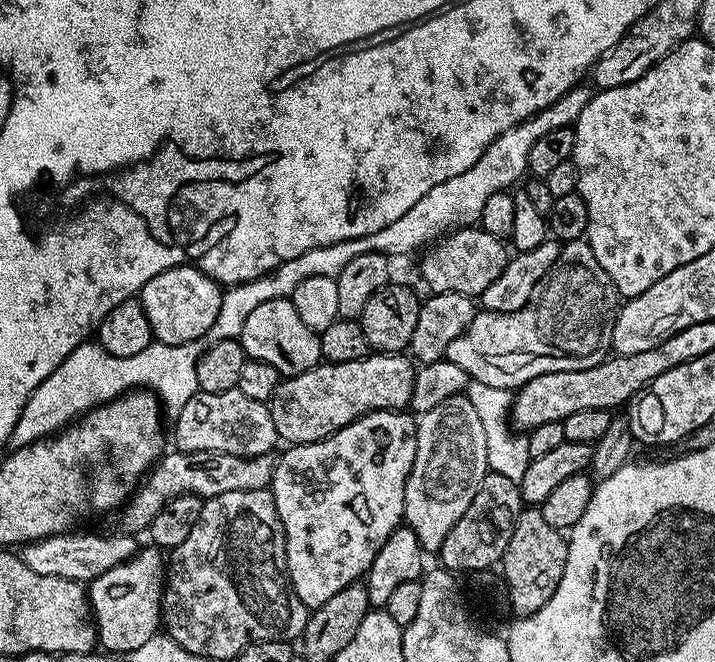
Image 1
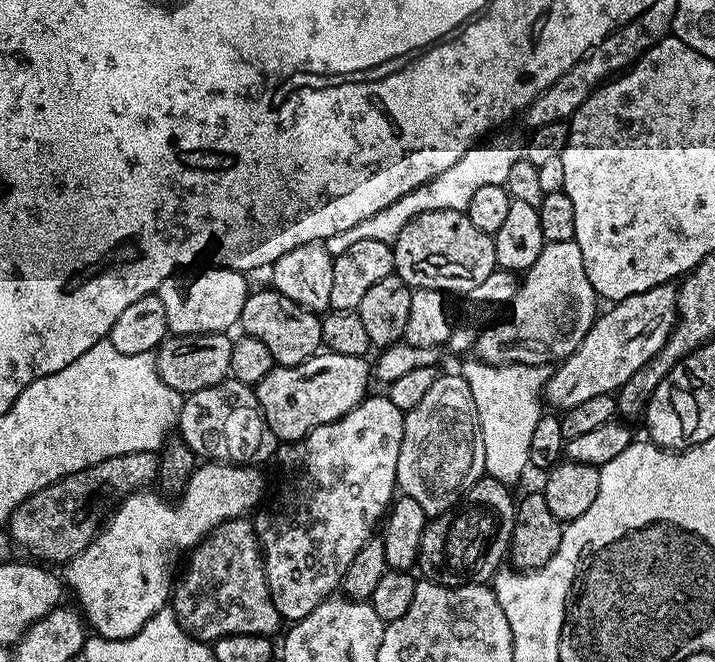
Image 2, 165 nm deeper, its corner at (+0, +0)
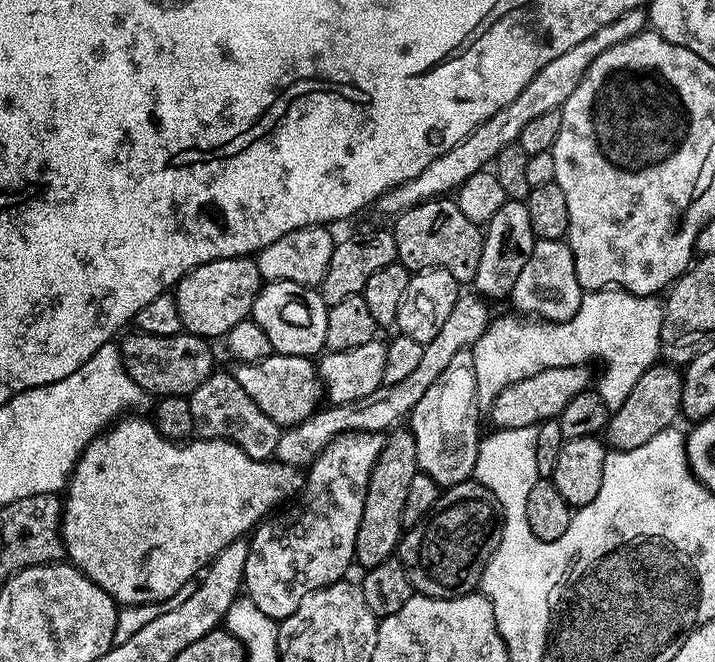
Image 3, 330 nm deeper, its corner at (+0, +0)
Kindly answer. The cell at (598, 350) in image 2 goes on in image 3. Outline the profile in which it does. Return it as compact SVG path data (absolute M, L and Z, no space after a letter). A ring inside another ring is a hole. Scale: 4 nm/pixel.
M584 366L574 368L547 368L538 374L530 374L530 378L522 378L512 385L506 386L496 398L490 409L492 420L497 429L530 427L541 425L545 420L560 417L566 410L566 402L574 398L574 394L585 391L588 384L589 369Z

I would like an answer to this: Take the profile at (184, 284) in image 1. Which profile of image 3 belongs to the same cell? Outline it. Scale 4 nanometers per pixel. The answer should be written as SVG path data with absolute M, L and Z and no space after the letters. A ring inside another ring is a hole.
M237 256L234 260L215 260L206 262L202 266L192 268L182 279L176 283L174 295L178 302L178 315L182 317L182 329L191 336L203 336L205 338L222 338L235 326L237 322L249 319L254 298L260 292L262 281L258 274L258 266L255 259L246 256Z

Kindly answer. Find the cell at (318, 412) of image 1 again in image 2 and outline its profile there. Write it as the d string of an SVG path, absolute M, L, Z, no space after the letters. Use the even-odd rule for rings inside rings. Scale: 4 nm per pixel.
M321 351L294 366L277 366L254 387L262 414L277 441L301 440L310 430L326 426L354 410L369 395L370 364L363 356Z

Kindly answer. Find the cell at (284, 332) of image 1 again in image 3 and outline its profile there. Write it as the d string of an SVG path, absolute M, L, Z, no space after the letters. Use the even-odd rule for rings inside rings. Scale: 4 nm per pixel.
M268 282L254 298L250 318L269 336L273 353L312 358L325 351L329 307L316 288L307 288L298 282Z

